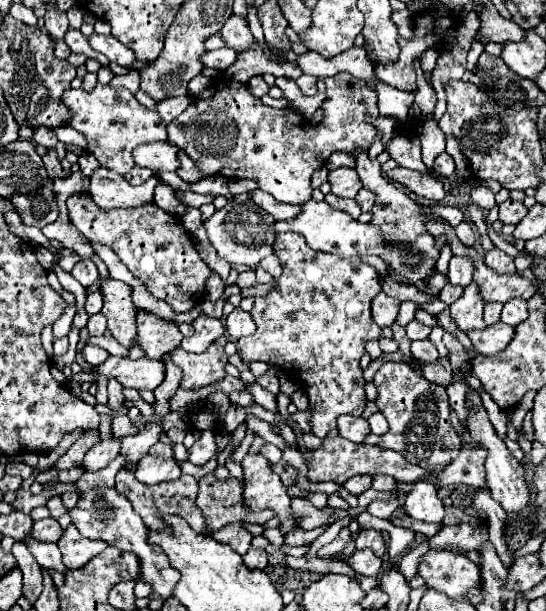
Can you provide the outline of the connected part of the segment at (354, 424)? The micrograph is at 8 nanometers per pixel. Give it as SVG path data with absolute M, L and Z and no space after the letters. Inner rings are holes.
M346 414L338 420L338 432L342 438L348 438L350 442L364 444L364 438L370 434L370 426L364 418L354 418Z

